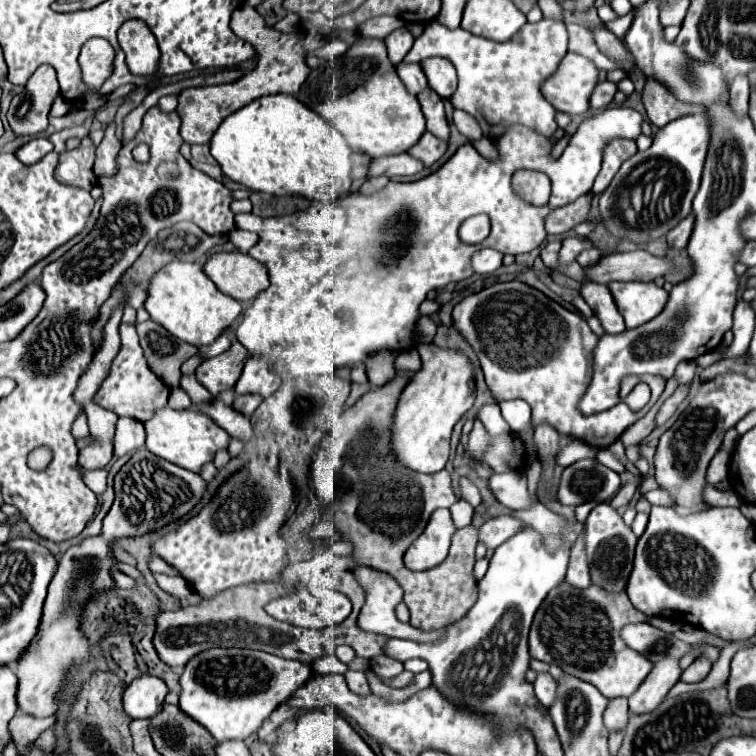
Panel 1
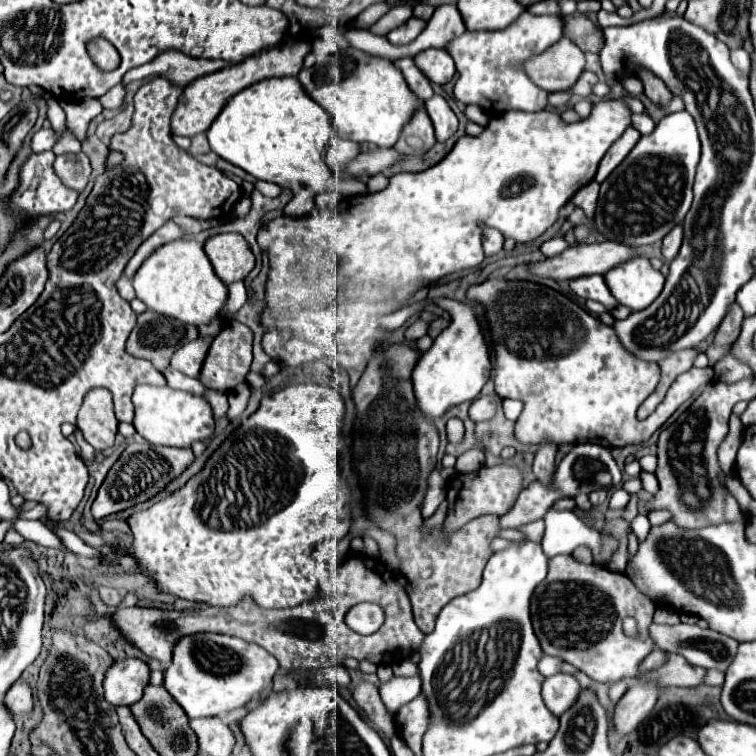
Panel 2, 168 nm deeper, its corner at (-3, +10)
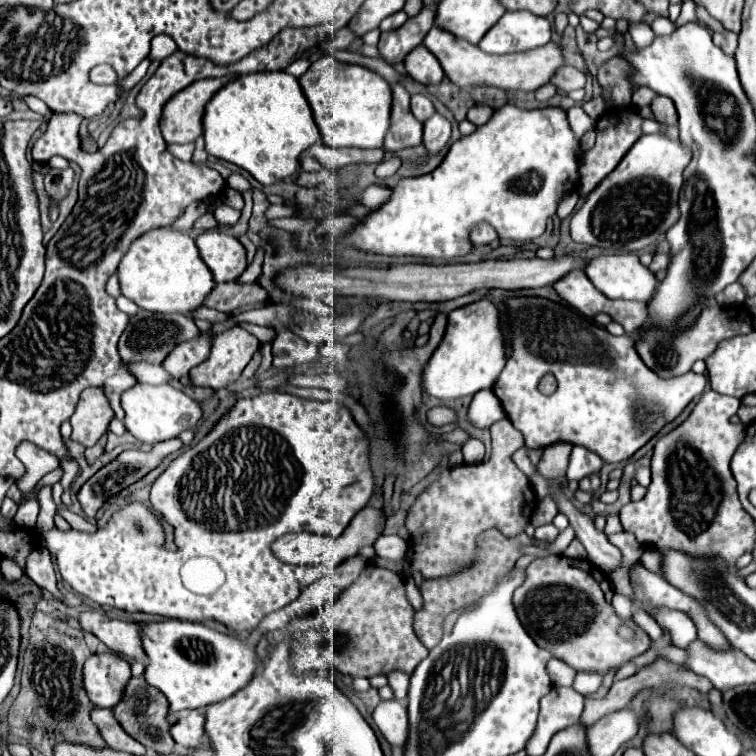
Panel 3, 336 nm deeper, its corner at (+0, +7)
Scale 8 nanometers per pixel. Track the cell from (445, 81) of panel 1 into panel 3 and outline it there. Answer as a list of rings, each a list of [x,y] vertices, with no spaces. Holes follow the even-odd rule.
[[[424,45],[416,47],[412,53],[406,55],[404,67],[406,73],[422,85],[438,85],[444,79],[444,71],[438,59]]]

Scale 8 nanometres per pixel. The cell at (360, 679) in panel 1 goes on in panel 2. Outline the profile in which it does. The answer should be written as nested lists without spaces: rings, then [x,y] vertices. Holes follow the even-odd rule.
[[[359,682],[357,688],[353,690],[353,698],[357,706],[367,714],[367,718],[391,740],[395,736],[395,724],[393,724],[393,714],[385,712],[385,704],[371,682]]]

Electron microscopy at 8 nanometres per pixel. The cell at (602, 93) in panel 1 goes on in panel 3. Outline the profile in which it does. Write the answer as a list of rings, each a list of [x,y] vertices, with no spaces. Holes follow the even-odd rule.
[[[564,65],[564,67],[560,67],[560,71],[556,71],[556,75],[552,77],[552,83],[560,91],[568,93],[572,89],[582,89],[584,83],[586,83],[586,77],[584,77],[582,71],[578,71],[578,69],[570,67],[570,65]]]

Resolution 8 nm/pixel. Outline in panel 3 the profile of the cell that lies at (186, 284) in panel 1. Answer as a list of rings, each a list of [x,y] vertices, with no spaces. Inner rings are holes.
[[[174,227],[152,229],[132,243],[118,267],[122,295],[132,299],[140,309],[152,313],[182,313],[188,315],[202,305],[214,289],[214,279],[206,263],[198,255],[194,239]]]

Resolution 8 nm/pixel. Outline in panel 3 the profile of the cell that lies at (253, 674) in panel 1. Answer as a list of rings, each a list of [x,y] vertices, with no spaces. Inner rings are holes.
[[[166,619],[140,623],[140,635],[144,653],[148,657],[144,679],[148,685],[166,695],[170,711],[202,709],[210,703],[228,699],[240,691],[240,687],[248,685],[258,665],[254,645],[258,643],[260,635],[256,635],[256,631],[242,641],[202,623]]]

